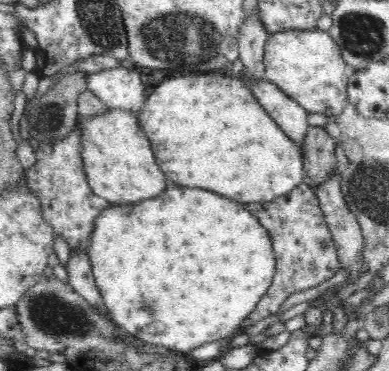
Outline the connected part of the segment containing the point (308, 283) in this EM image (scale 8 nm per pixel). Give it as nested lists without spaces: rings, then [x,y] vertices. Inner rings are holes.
[[[299,182],[289,193],[271,201],[253,202],[244,207],[261,222],[272,239],[276,270],[264,296],[240,325],[243,329],[275,313],[293,293],[307,291],[333,279],[342,268],[333,232],[328,228],[317,194],[307,182]]]

